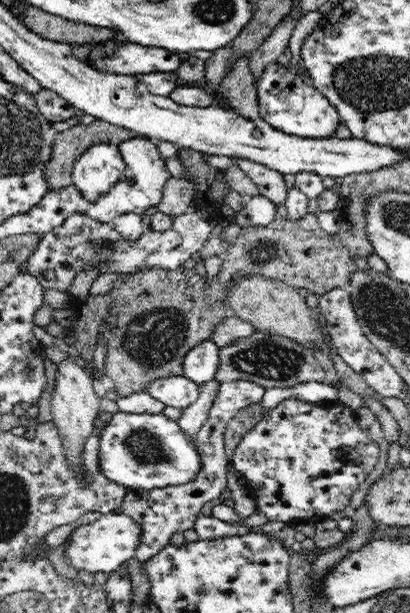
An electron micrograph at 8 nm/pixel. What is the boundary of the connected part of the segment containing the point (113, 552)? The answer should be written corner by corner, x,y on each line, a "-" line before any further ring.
124,513
101,514
100,518
90,524
75,528
67,538
65,557
69,565
77,571
86,570
90,574
95,572
110,573
116,571
121,564
135,558
143,527
131,515

